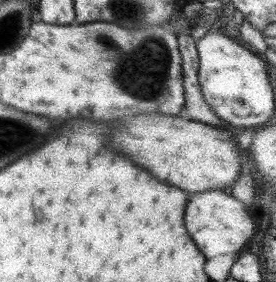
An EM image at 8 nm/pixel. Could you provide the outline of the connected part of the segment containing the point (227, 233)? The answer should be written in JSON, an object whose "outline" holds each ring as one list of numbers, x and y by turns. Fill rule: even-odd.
{"outline":[[219,189,188,195,184,223,195,245,203,251,206,259,219,255,230,255,236,259,239,251,255,235,255,222,249,214,249,208,232,195,226,195]]}

